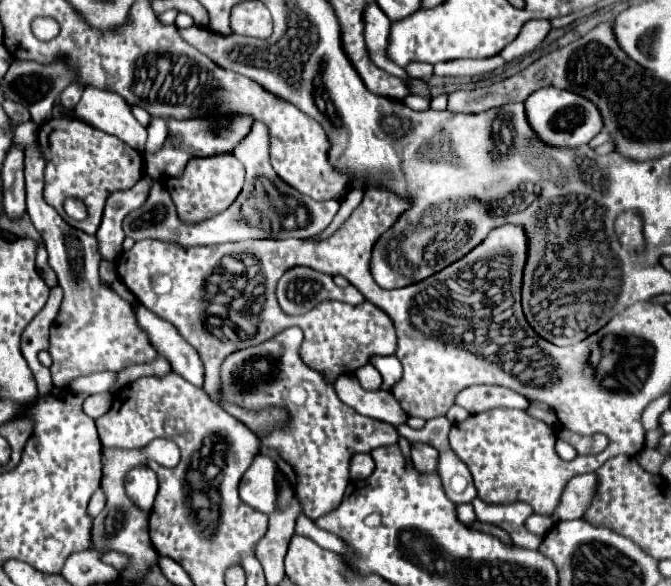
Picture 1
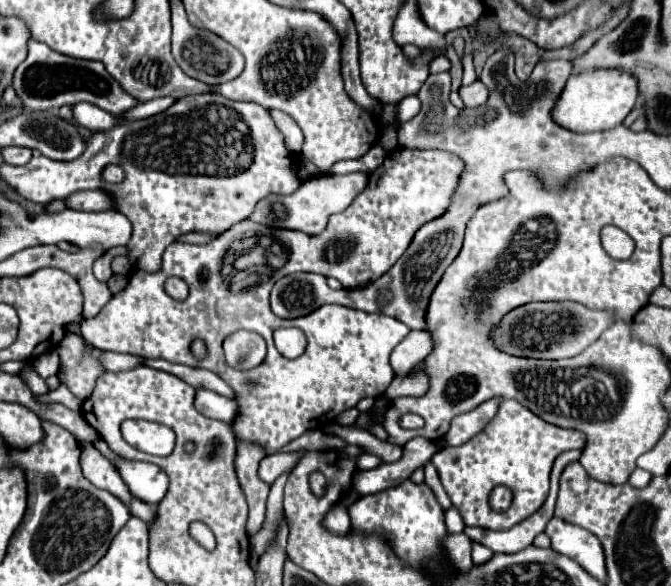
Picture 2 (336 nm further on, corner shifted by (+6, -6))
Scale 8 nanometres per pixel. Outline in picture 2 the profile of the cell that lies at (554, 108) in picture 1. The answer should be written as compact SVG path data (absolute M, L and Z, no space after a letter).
M593 70L571 76L551 110L553 120L571 132L601 132L615 128L633 110L637 98L635 78L623 70Z

